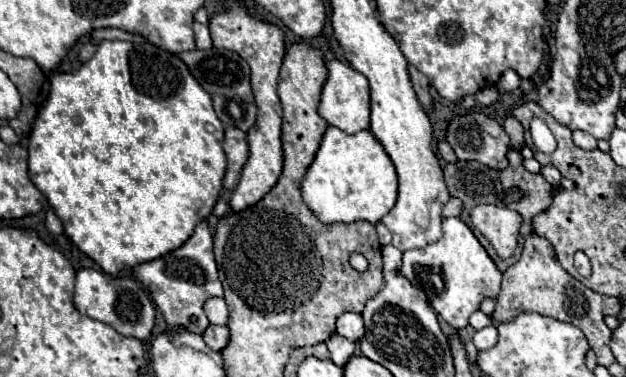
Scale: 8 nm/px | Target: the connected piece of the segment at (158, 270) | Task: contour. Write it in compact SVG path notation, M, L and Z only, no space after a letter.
M207 220L197 224L193 236L181 248L157 260L139 264L133 268L133 272L135 272L135 278L151 294L157 308L163 312L167 320L167 330L185 328L185 330L203 334L203 330L209 326L209 320L203 310L205 300L224 295L221 282L219 282L219 274L217 274L215 256L213 256L213 236L211 236L211 228Z

